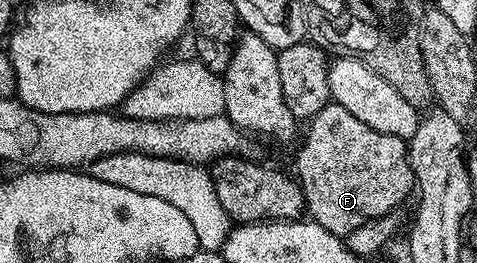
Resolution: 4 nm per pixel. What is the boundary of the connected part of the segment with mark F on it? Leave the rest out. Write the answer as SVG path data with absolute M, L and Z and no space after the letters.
M328 104L321 108L321 112L317 112L314 118L310 119L309 125L311 126L307 130L307 136L303 140L303 147L299 150L299 155L295 158L295 170L294 173L297 175L297 181L300 186L303 188L303 200L305 203L306 213L309 215L310 221L316 222L317 224L321 224L321 228L325 228L329 232L333 232L334 234L340 236L346 236L349 232L353 232L353 228L361 228L361 224L369 224L371 220L377 220L378 218L384 218L386 214L398 211L400 209L399 205L402 204L403 201L406 200L407 197L412 197L413 191L416 189L417 183L415 180L415 173L411 171L411 165L409 164L409 156L407 155L407 142L402 138L398 138L397 136L389 136L389 132L377 132L377 128L369 128L369 124L364 124L362 120L357 120L357 116L353 116L353 112L345 112L345 108L341 108L340 106L336 106L334 104Z

